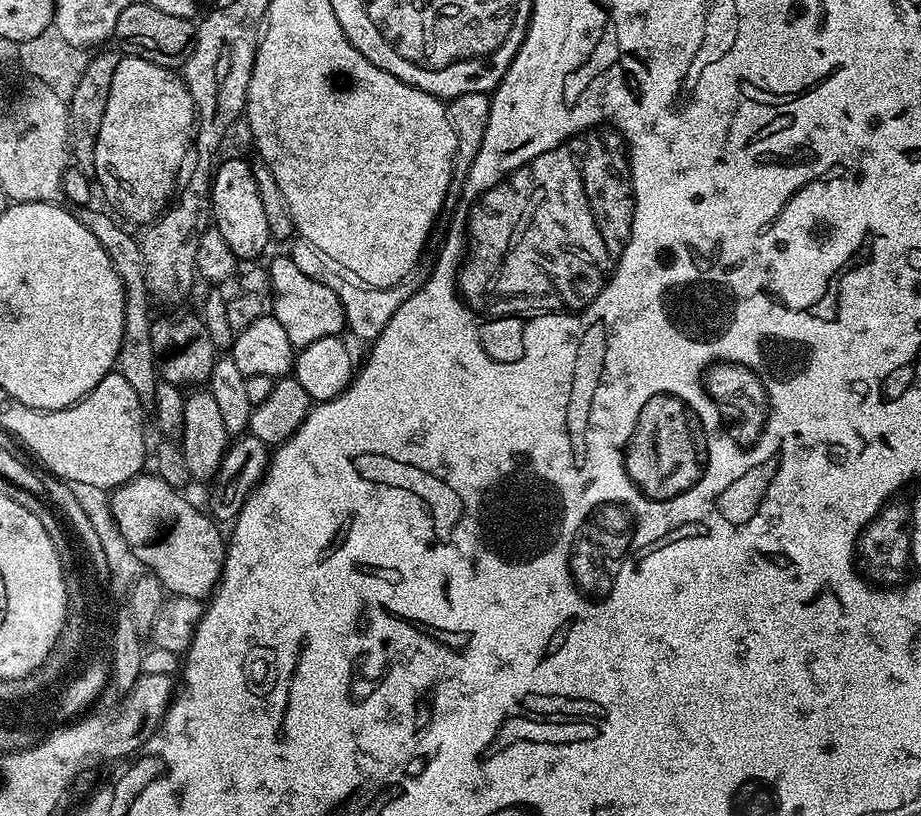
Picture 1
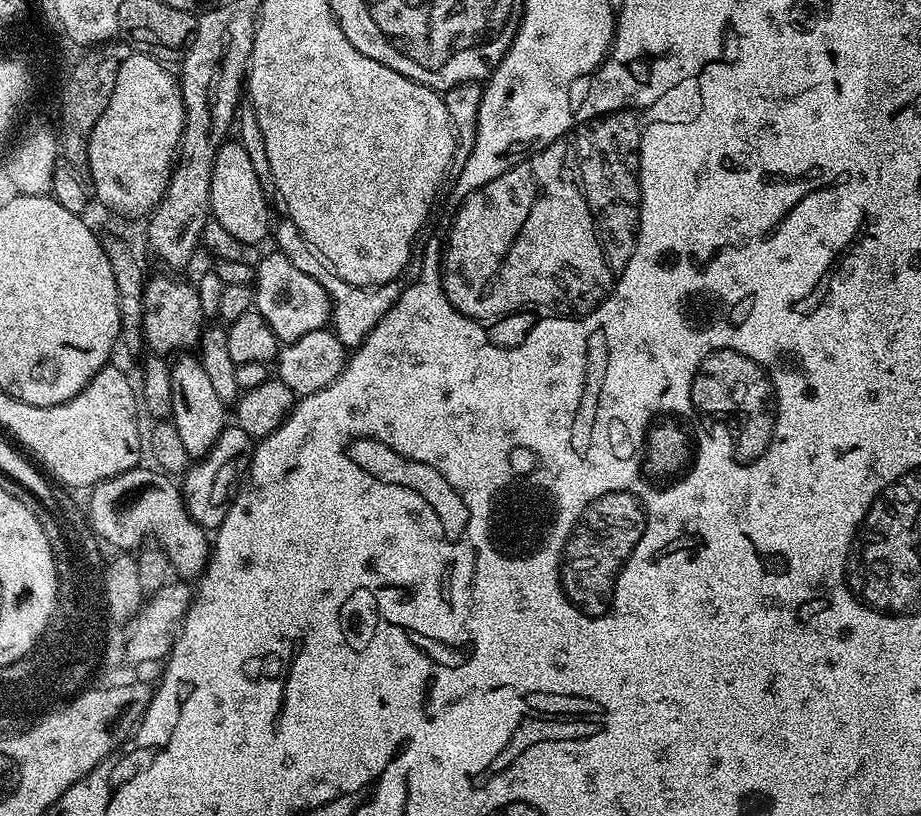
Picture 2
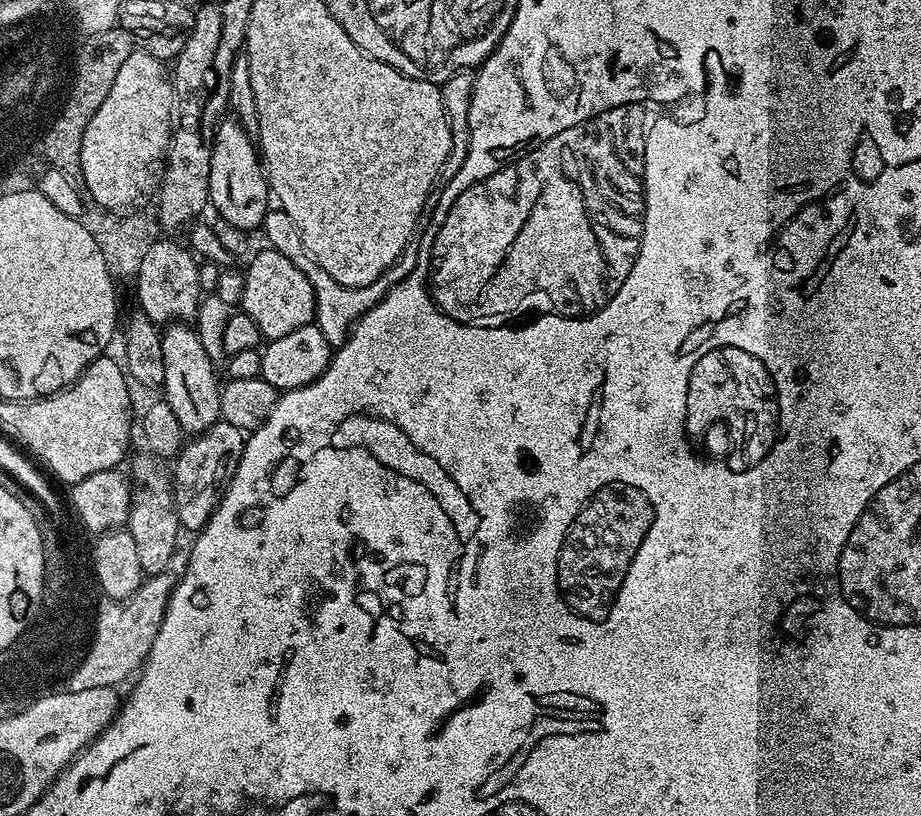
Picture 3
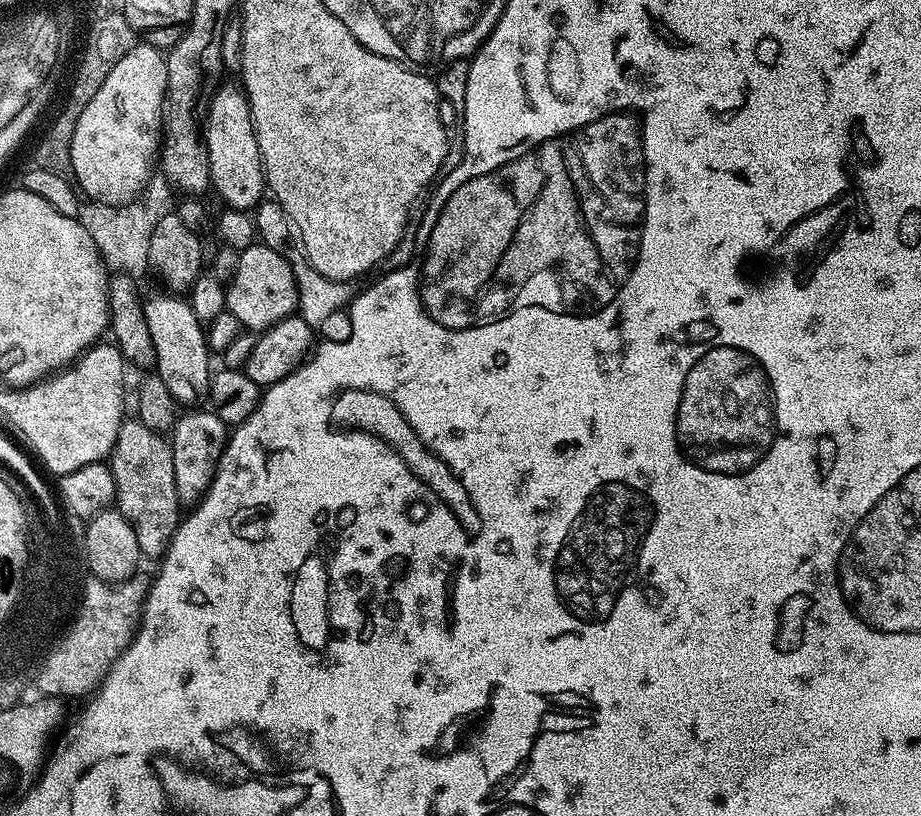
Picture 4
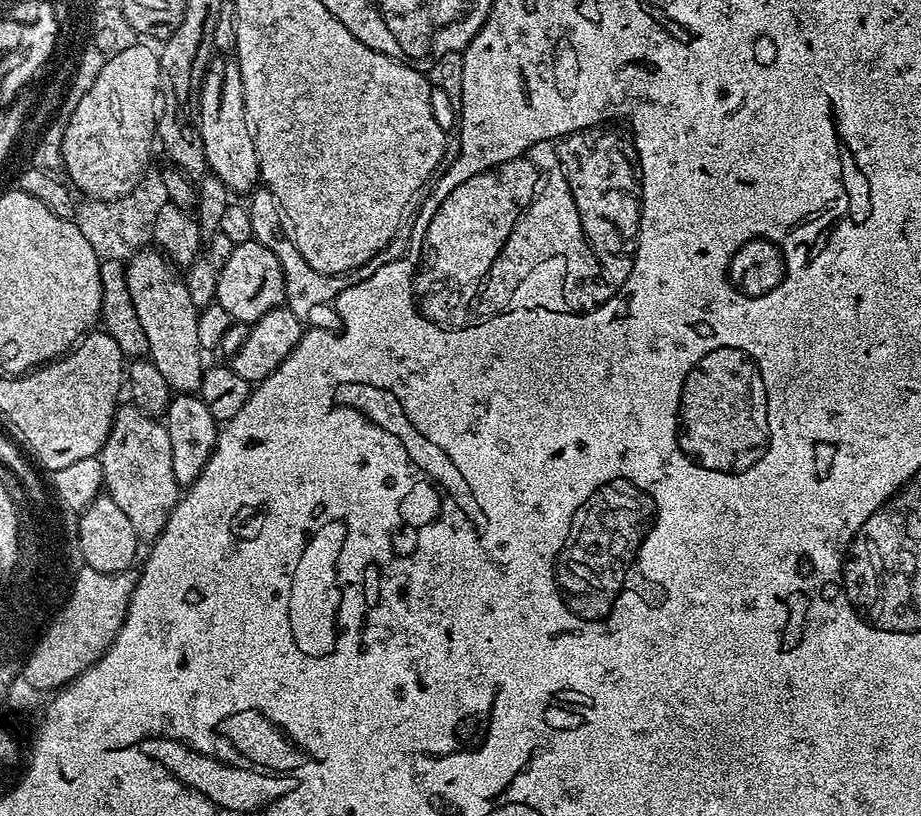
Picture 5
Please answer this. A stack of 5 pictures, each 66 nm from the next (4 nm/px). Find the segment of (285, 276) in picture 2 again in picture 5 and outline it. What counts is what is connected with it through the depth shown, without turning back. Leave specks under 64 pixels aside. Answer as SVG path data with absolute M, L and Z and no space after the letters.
M254 239L233 247L226 266L217 271L217 294L215 303L232 316L233 321L252 325L262 314L281 307L285 303L286 282L278 258L266 246Z

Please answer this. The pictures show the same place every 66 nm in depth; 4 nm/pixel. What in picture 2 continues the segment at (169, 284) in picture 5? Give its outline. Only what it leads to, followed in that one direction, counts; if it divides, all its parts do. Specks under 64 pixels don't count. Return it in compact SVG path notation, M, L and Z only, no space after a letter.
M180 354L171 361L174 398L170 420L178 430L189 459L197 460L213 448L218 434L227 425L226 412L228 410L213 389L209 375L203 369L202 360L193 356L192 354Z

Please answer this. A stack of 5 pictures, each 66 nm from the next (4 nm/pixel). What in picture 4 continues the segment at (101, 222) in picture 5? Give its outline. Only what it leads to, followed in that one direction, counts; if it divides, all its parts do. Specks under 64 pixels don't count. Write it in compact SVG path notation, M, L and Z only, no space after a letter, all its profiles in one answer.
M154 172L135 200L128 204L106 204L96 201L85 203L78 217L80 225L98 246L105 269L117 275L132 275L140 278L147 271L150 237L158 222L169 215L172 187L164 174Z

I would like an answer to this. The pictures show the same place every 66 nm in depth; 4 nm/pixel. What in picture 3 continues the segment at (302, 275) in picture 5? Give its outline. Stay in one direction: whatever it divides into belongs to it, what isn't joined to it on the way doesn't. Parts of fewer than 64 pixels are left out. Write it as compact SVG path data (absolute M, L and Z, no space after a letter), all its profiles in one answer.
M279 206L273 207L264 215L263 232L265 238L268 239L265 241L271 248L278 250L278 254L286 254L286 258L290 258L290 262L294 262L294 266L298 266L298 270L302 270L302 274L306 274L306 278L310 278L310 286L314 290L314 298L316 299L316 319L314 322L320 327L322 334L326 334L326 342L333 346L339 346L348 341L350 329L356 321L365 312L371 310L394 285L402 282L402 278L406 278L410 274L409 268L404 268L404 272L400 272L400 276L392 276L392 272L388 268L377 280L370 282L370 286L362 286L361 288L342 286L342 282L334 282L334 278L330 278L330 274L326 274L326 270L322 270L322 266L318 266L315 256L311 256L304 249L298 226L294 226L290 214L286 214Z

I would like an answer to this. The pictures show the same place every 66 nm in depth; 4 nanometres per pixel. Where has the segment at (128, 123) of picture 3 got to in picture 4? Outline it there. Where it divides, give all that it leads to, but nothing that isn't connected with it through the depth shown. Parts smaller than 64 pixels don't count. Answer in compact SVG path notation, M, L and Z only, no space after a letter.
M143 42L137 44L122 60L114 64L106 82L98 89L86 106L74 129L70 143L71 175L77 189L89 201L106 204L128 204L135 200L146 186L158 164L162 147L162 129L166 123L166 97L168 94L168 61L161 49Z

